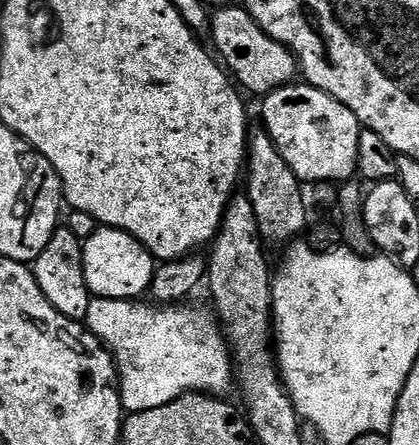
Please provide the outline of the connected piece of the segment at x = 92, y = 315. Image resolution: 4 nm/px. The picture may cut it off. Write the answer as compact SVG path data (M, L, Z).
M91 298L84 323L109 348L116 360L122 406L127 412L160 409L160 405L168 405L181 395L226 393L222 391L232 387L232 356L219 324L204 312L186 306L190 305L151 305L146 301Z

